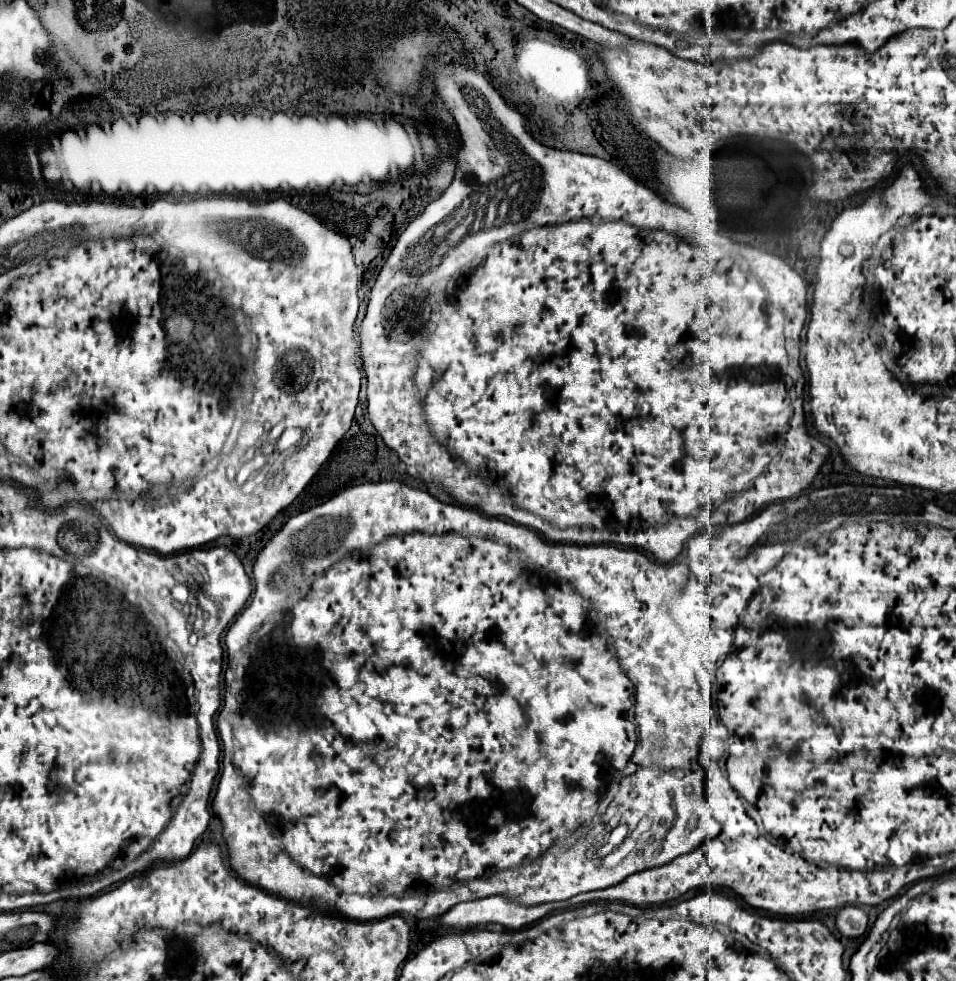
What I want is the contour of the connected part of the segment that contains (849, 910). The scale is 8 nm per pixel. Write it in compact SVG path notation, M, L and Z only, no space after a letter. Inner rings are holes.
M848 905L848 907L840 909L836 915L836 929L844 937L860 937L860 935L864 935L866 927L868 927L868 917L858 907Z

